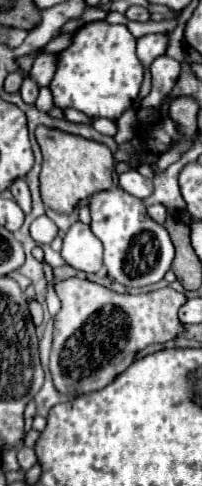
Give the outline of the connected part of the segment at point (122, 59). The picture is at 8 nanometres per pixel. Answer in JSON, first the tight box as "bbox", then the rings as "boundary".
{"bbox":[49,20,143,120],"boundary":[[[99,20],[99,22],[89,22],[81,26],[73,34],[71,46],[57,54],[57,70],[49,88],[53,92],[53,102],[57,108],[63,108],[63,110],[75,108],[87,116],[117,120],[137,98],[141,82],[143,82],[143,64],[139,62],[135,52],[135,36],[129,32],[125,24],[109,24],[105,20]]]}

